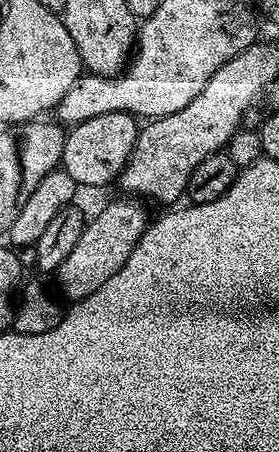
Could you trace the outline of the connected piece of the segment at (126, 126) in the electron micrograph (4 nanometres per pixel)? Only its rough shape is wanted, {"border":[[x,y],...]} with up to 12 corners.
{"border":[[97,115],[67,133],[61,168],[76,186],[118,178],[140,126]]}

